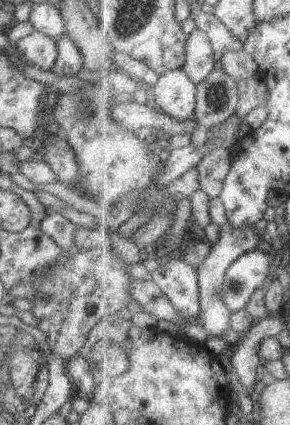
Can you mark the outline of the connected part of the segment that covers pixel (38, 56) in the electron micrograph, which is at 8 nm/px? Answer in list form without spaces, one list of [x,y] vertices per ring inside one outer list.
[[[32,32],[18,40],[16,45],[24,59],[33,63],[37,73],[41,70],[51,70],[57,56],[57,43],[42,32]]]

